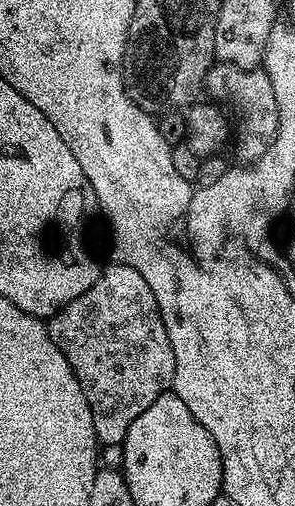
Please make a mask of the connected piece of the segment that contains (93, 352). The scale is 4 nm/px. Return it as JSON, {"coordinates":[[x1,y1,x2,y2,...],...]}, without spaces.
{"coordinates":[[115,260,112,266,104,265,100,269,99,279,89,292,81,292,77,300,65,304,65,308,50,318,47,331,53,344,61,348,65,360,69,360,69,368,73,368,81,384,85,400,89,400,95,437,103,446,122,446,129,424,133,424,133,420,137,420,137,416,141,416,157,396,168,393,175,380,173,348,169,344,169,332,165,332,153,288,145,284,145,276,141,276,137,268,129,268,122,260]]}

